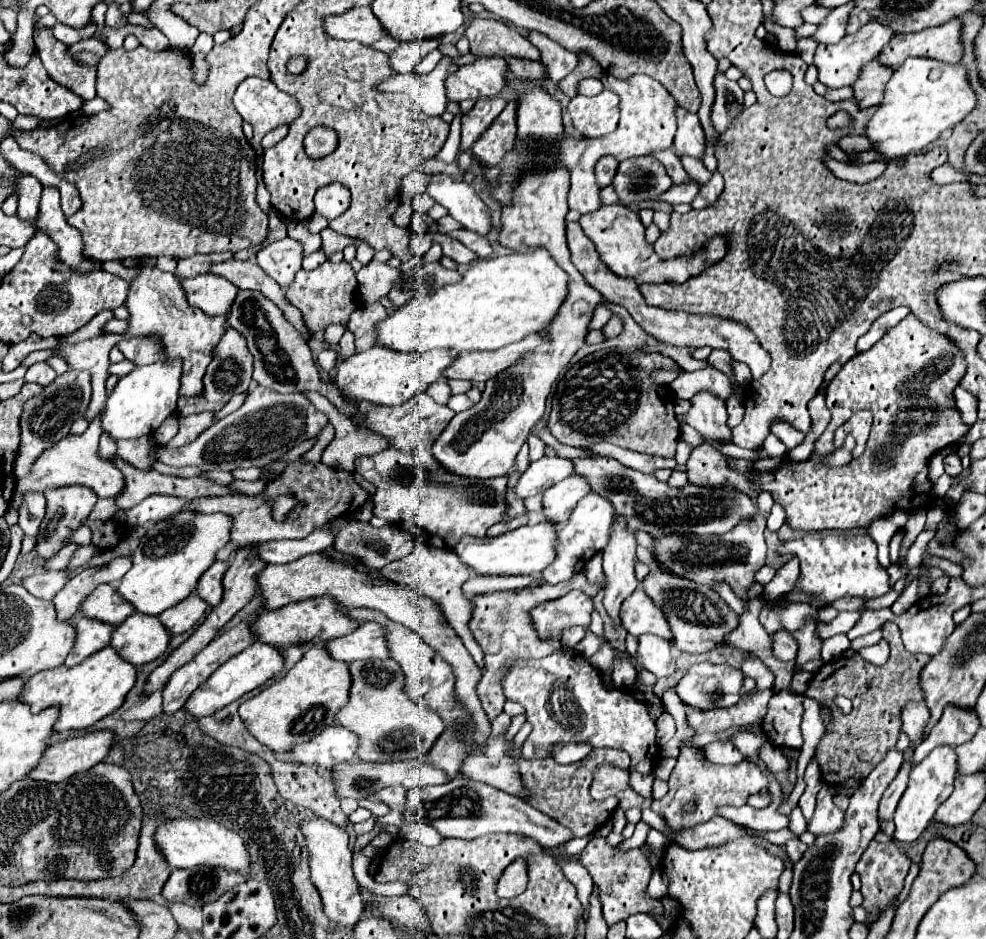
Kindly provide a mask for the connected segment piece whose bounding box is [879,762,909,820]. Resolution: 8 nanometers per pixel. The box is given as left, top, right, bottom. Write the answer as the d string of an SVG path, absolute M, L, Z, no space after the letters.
M903 762L899 774L895 776L895 780L889 784L889 788L885 790L883 798L881 798L881 804L879 804L879 820L891 820L895 810L897 810L897 804L907 788L907 778L909 778L909 762Z

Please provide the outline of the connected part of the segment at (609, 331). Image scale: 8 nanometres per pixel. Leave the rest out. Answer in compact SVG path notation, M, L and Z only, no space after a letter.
M613 316L613 318L605 324L605 328L603 328L603 332L605 332L607 338L613 338L613 336L621 334L621 330L623 330L623 320L621 320L621 316Z

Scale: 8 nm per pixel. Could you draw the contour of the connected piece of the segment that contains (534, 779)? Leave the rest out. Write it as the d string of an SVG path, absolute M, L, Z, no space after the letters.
M603 748L603 750L591 750L591 754L587 758L583 758L581 762L569 764L569 766L561 766L553 758L545 758L545 776L539 776L539 774L533 774L531 760L527 760L527 768L521 770L521 780L523 780L523 788L525 788L523 800L527 804L531 804L533 808L545 812L553 820L557 820L561 826L569 828L575 838L589 836L595 830L599 830L613 816L613 812L617 808L617 798L597 802L589 796L589 786L593 782L593 770L601 764L613 764L613 766L627 770L629 762L631 762L631 758L623 750Z

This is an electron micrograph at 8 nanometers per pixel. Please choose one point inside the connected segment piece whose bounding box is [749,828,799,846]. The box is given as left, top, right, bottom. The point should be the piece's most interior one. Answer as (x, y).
(780, 837)

